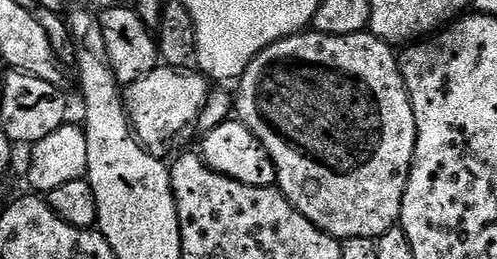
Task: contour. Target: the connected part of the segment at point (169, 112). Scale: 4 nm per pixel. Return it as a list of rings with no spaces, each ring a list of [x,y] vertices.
[[[159,66],[144,78],[125,85],[124,103],[130,117],[130,127],[138,141],[152,156],[166,158],[174,143],[198,123],[198,115],[212,91],[205,76],[194,70],[179,70]]]

